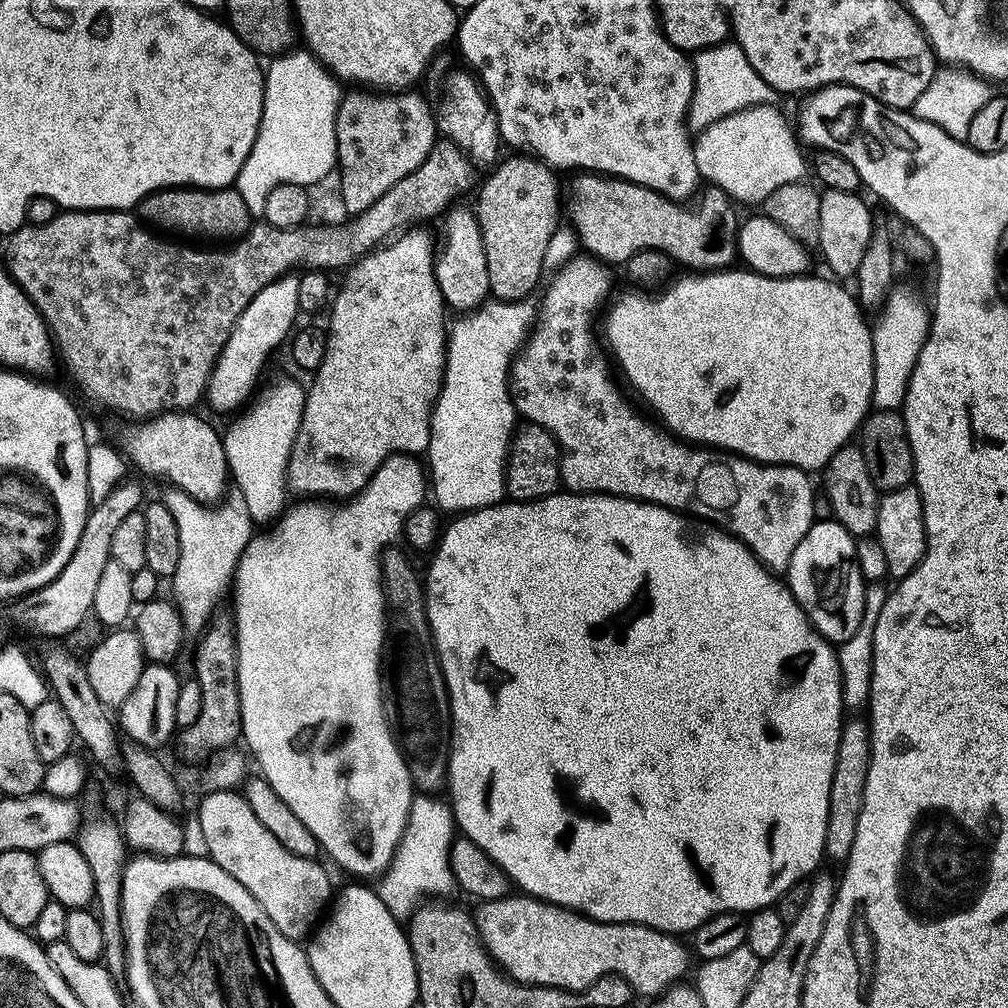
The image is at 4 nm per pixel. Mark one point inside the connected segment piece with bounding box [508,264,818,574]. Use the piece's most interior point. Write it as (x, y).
(606, 448)

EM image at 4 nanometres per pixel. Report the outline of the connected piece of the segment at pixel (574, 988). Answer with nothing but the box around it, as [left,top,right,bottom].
[474,894,690,998]

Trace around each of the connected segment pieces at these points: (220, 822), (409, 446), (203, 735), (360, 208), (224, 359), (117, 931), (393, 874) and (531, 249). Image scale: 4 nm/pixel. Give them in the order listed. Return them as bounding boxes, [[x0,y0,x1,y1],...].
[[199,791,334,941],[287,226,449,498],[176,611,242,762],[336,90,438,217],[206,274,300,412],[74,820,126,978],[378,794,458,921],[474,154,562,300]]

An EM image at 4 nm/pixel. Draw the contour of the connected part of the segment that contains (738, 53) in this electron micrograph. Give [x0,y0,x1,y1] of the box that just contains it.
[688,41,778,132]

